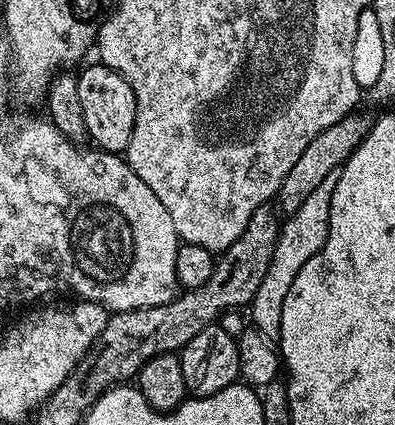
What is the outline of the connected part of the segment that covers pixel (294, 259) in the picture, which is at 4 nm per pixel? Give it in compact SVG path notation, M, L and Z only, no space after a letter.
M342 166L335 167L322 178L321 184L302 202L295 214L285 219L281 225L278 242L275 244L274 257L270 258L269 269L258 288L251 304L251 325L262 333L268 340L279 341L282 324L282 307L286 302L286 296L298 276L299 270L314 256L320 252L329 236L330 226L330 202L334 189L342 176Z

